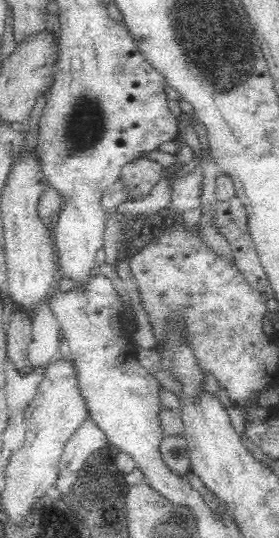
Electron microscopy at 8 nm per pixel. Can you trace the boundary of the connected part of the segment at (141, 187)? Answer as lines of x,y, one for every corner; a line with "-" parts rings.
141,157
126,164
120,178
128,180
132,186
136,186
136,197
142,197
156,185
162,171
164,171
164,166
158,162

